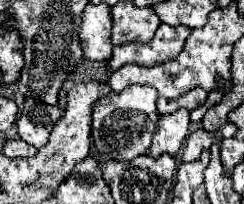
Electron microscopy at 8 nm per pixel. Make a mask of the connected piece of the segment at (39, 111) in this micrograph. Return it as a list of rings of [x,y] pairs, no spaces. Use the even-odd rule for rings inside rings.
[[[33,97],[25,99],[25,107],[21,117],[17,119],[19,137],[33,147],[43,147],[53,125],[63,117],[63,111],[55,105],[47,105],[43,101],[35,101]]]

